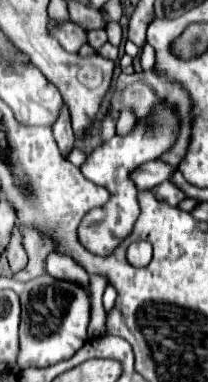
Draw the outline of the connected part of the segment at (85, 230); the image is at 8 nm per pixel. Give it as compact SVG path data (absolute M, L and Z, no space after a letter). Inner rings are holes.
M164 101L162 105L154 107L154 113L150 113L150 117L138 121L138 125L134 125L128 135L112 137L110 141L106 141L106 145L94 149L86 157L86 161L80 167L84 177L110 191L110 201L100 209L92 209L90 215L86 215L78 227L78 237L82 245L86 245L86 249L90 249L96 255L108 255L132 231L140 209L136 201L136 185L130 179L130 173L144 161L154 161L166 151L170 151L176 145L178 133L180 117L176 109Z

